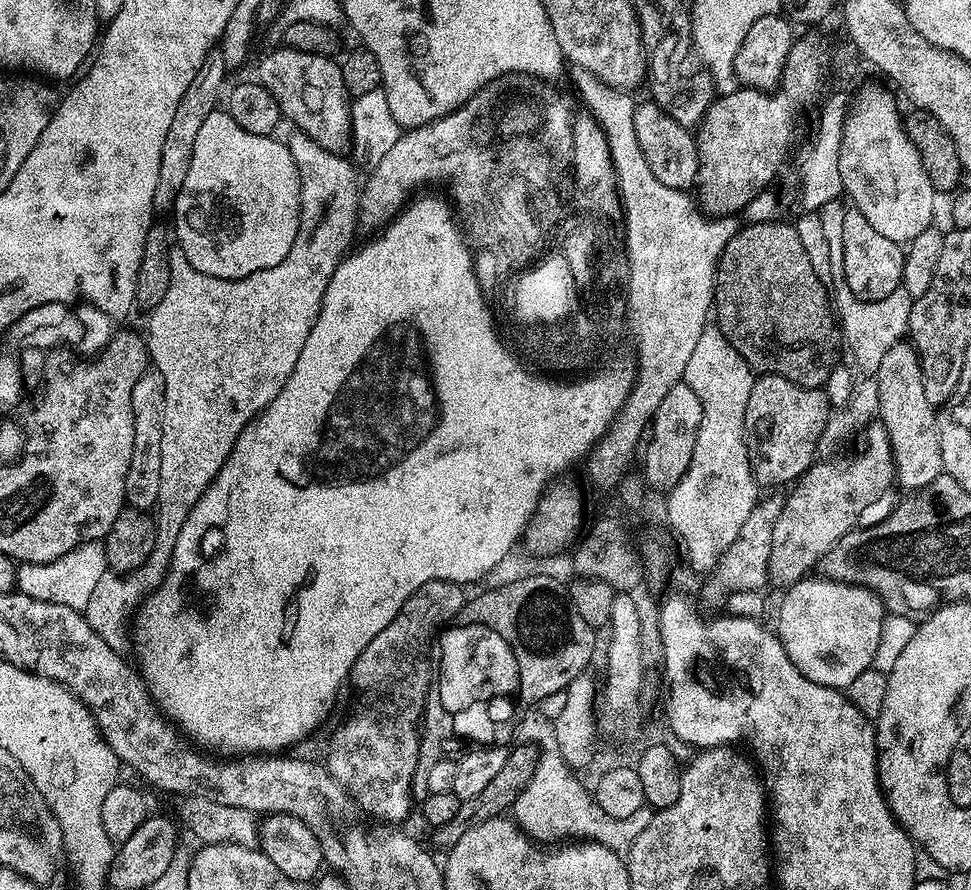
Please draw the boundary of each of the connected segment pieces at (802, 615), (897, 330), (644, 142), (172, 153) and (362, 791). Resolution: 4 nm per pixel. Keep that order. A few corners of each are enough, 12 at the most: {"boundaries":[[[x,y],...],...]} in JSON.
{"boundaries":[[[812,574],[774,631],[810,682],[846,690],[873,667],[875,592]],[[902,286],[881,300],[834,296],[855,367],[875,374],[908,331],[914,297]],[[637,103],[634,134],[662,186],[700,178],[697,137],[667,107]],[[214,50],[174,110],[153,211],[169,215],[229,72]],[[426,582],[354,662],[330,775],[396,826],[414,803],[428,647],[465,606]]]}

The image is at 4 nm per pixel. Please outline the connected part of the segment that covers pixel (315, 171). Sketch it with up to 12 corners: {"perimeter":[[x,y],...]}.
{"perimeter":[[305,132],[290,254],[190,266],[147,313],[164,376],[157,587],[178,530],[286,386],[358,229],[347,155]]}

